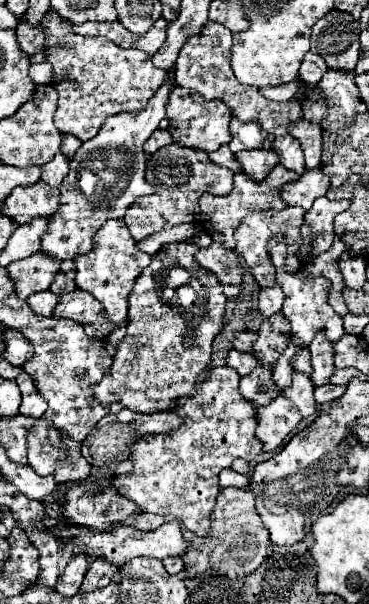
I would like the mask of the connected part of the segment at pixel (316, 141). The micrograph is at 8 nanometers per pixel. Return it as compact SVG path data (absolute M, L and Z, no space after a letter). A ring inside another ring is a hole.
M302 121L290 131L290 135L294 135L304 149L304 157L306 157L306 165L312 167L320 167L320 153L322 153L322 129L316 125L310 125Z

